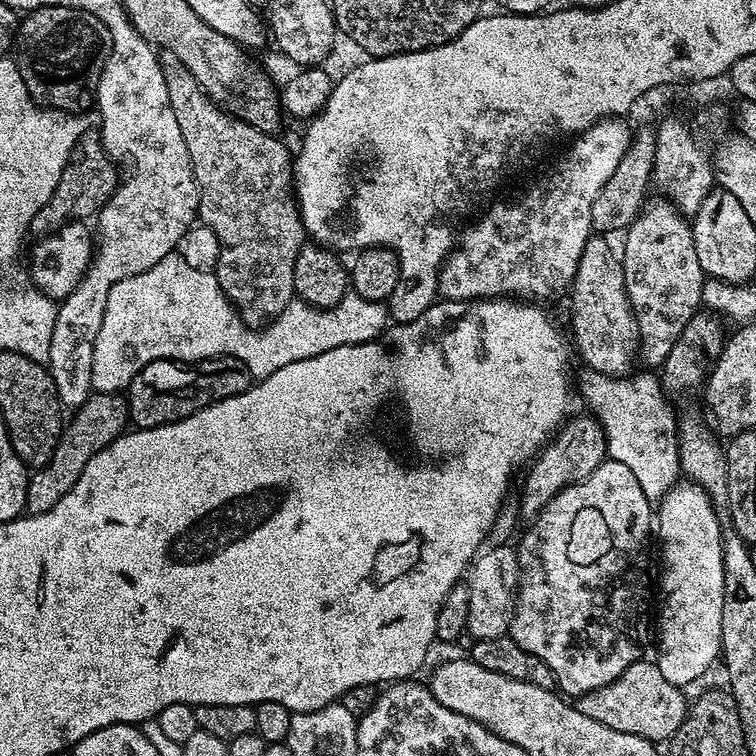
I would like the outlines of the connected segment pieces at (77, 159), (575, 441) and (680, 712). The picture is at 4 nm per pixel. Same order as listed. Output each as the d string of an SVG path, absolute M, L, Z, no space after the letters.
M94 126L87 127L79 136L75 149L63 168L54 194L51 195L48 204L31 220L29 229L33 233L36 231L36 234L47 235L51 228L60 227L71 220L80 222L97 215L113 194L116 185L114 174L116 175L116 167L104 152L99 129Z
M573 415L544 445L540 455L535 457L534 463L527 469L528 477L524 480L524 489L518 499L518 516L521 521L535 520L561 490L594 474L594 470L598 470L598 466L604 463L608 456L606 434L599 419L595 415L587 415Z
M642 658L618 674L614 682L579 696L575 705L579 712L586 714L586 718L594 718L594 722L602 722L602 726L610 726L610 730L638 734L638 738L653 742L667 742L688 715L690 704L687 699L684 701L684 695L678 686L674 686L674 682L666 682L666 677L655 662Z

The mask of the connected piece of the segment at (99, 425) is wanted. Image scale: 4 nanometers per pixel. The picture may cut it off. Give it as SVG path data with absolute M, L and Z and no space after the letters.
M96 392L88 397L81 408L75 409L71 416L72 421L63 425L60 441L47 464L37 467L29 475L24 507L31 515L49 512L72 489L74 482L78 482L86 462L114 443L125 431L124 423L127 425L130 420L127 399L115 392Z

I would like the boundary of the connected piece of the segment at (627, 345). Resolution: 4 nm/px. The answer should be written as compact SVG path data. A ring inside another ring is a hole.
M603 235L589 236L584 247L584 255L578 262L576 273L570 278L572 284L572 336L574 348L580 351L583 363L587 367L600 371L609 377L626 377L633 371L632 359L638 356L638 316L628 304L628 295L624 289L624 265L616 258Z

